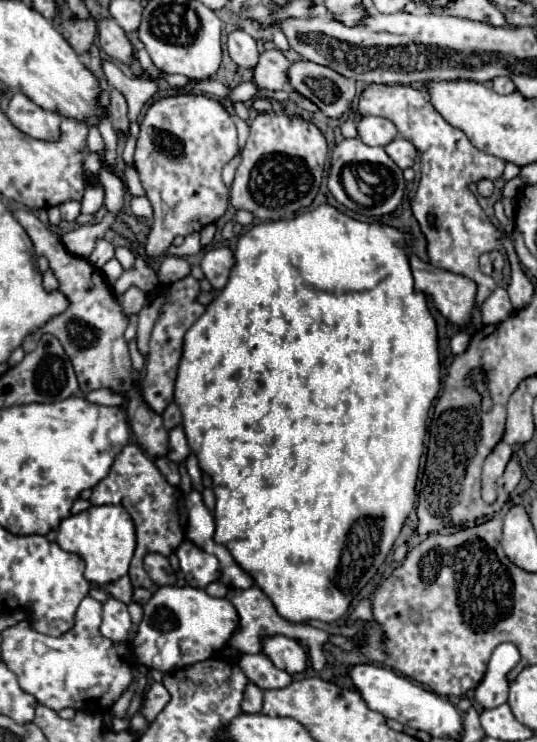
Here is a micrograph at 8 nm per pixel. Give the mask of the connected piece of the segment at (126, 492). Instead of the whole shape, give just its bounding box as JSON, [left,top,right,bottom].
[89,444,187,590]

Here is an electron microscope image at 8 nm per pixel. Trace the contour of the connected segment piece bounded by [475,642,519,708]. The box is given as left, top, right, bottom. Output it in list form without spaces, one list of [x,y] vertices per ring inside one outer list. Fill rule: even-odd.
[[[505,642],[493,650],[487,672],[481,684],[475,688],[475,700],[483,708],[495,708],[507,702],[507,694],[509,694],[507,674],[515,668],[517,662],[519,662],[519,652],[513,644]]]

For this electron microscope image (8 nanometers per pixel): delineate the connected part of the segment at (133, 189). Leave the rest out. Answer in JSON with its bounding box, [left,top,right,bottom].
[123,166,145,196]

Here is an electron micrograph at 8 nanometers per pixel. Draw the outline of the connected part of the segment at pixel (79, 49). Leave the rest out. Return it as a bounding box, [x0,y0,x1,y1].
[65,16,97,54]

